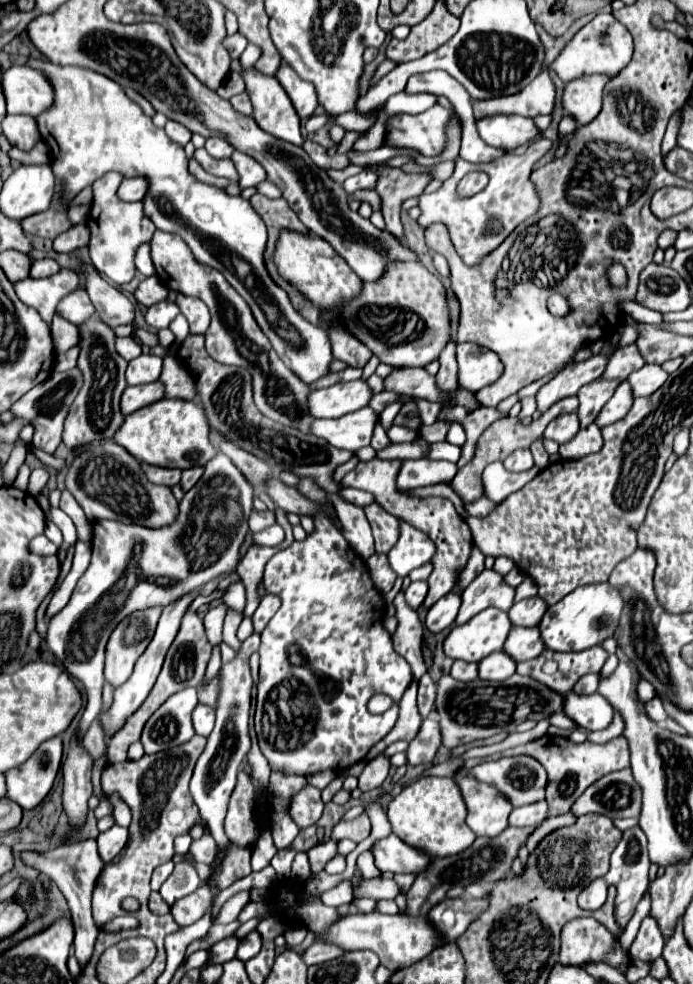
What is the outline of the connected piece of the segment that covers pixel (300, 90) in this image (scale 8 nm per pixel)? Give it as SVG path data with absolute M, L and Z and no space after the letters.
M281 61L279 71L275 73L275 77L279 79L283 89L291 97L299 117L301 119L311 117L315 113L315 109L317 109L317 93L313 93L313 85L309 85L303 79L299 79L297 73L285 61Z

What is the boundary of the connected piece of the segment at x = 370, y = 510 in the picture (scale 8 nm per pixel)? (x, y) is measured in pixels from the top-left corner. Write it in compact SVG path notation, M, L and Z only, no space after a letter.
M377 503L367 505L365 515L373 527L377 553L387 553L399 539L399 519L385 513Z

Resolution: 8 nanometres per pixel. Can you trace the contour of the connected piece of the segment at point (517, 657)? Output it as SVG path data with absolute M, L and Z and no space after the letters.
M513 627L505 645L503 645L503 651L509 653L509 657L517 663L527 661L527 659L535 659L537 655L541 655L543 649L545 647L541 645L541 637L537 633L537 627L533 627L533 629Z

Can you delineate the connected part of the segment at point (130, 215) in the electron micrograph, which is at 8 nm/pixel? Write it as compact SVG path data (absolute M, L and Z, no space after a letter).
M109 171L93 183L93 207L89 213L89 255L95 268L117 286L129 283L135 277L135 251L141 243L151 241L155 233L153 221L143 213L141 203L125 203L117 197L117 189L123 181L123 175Z

